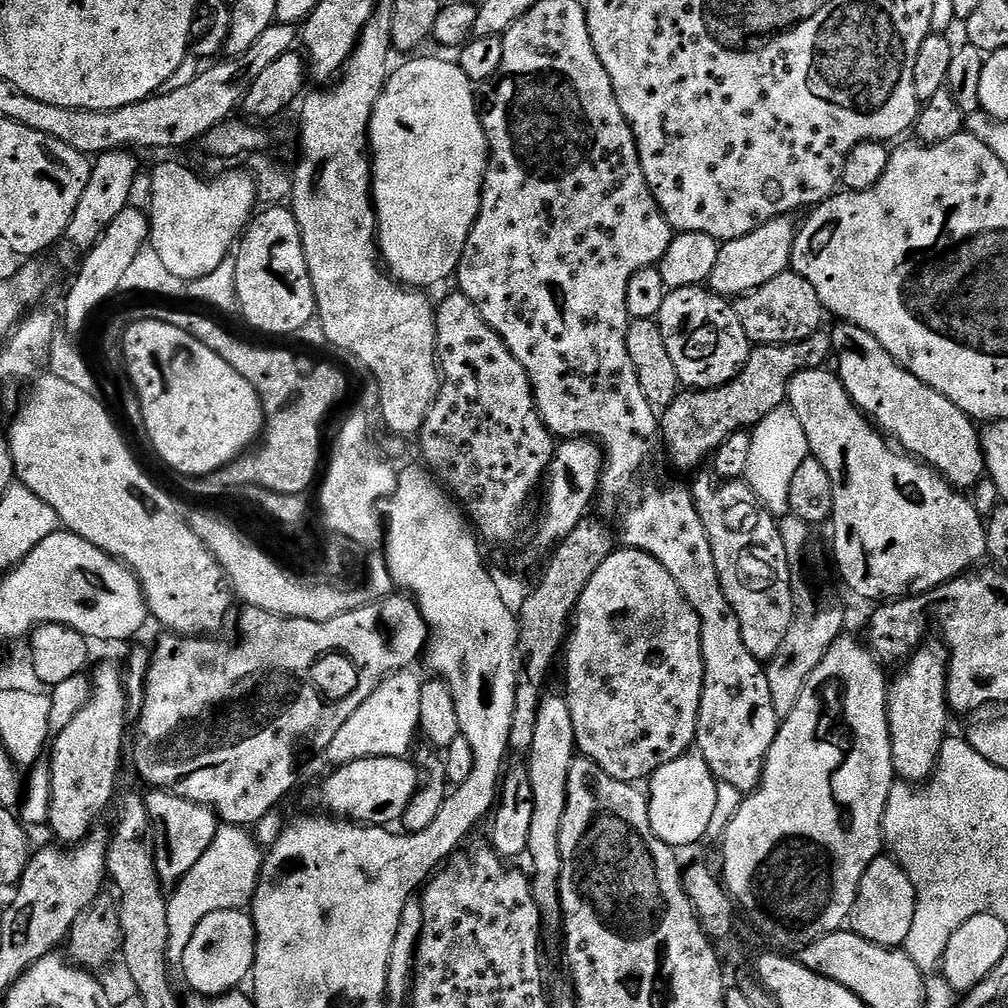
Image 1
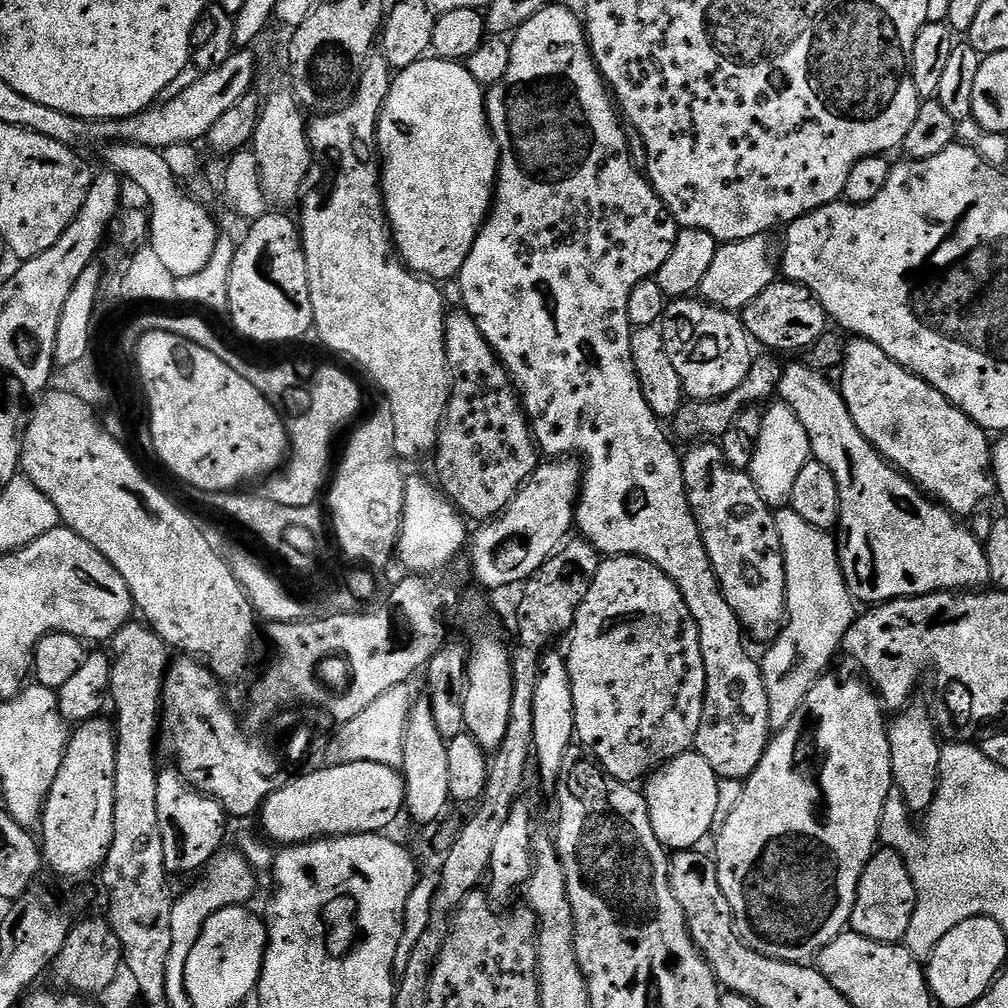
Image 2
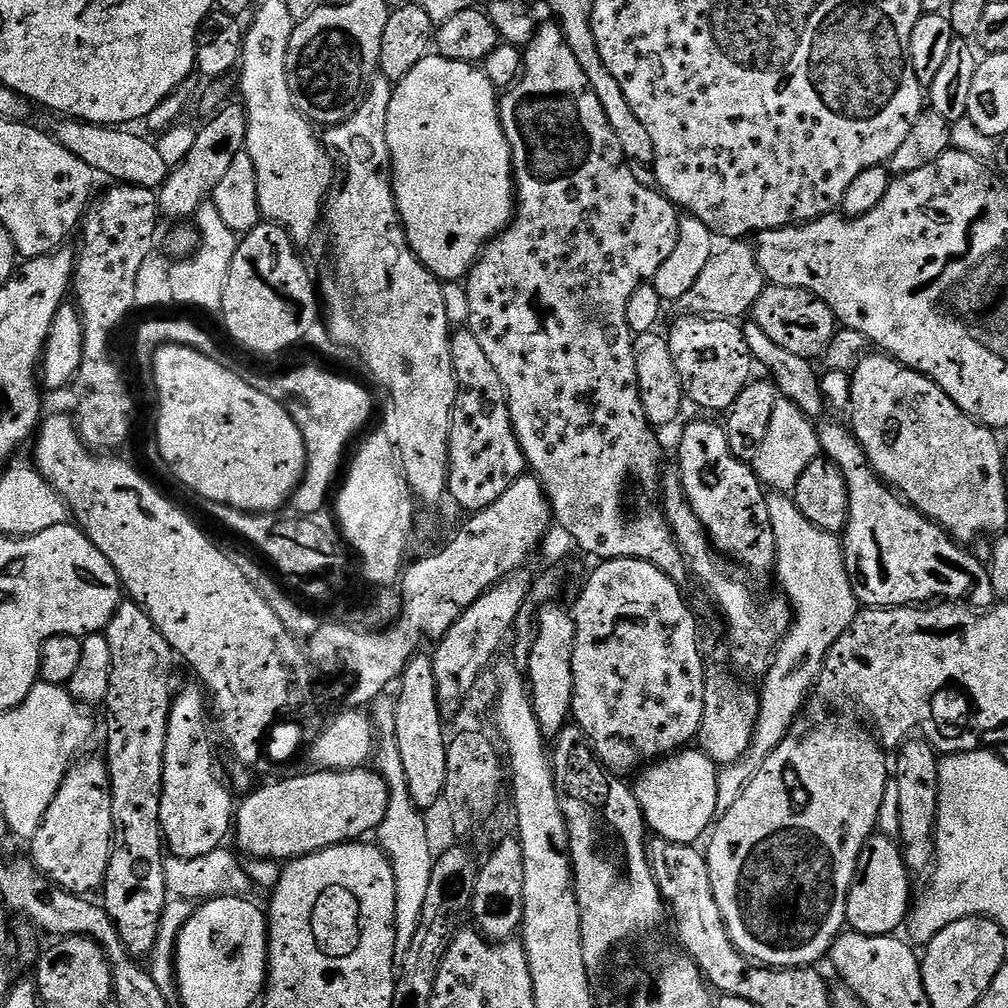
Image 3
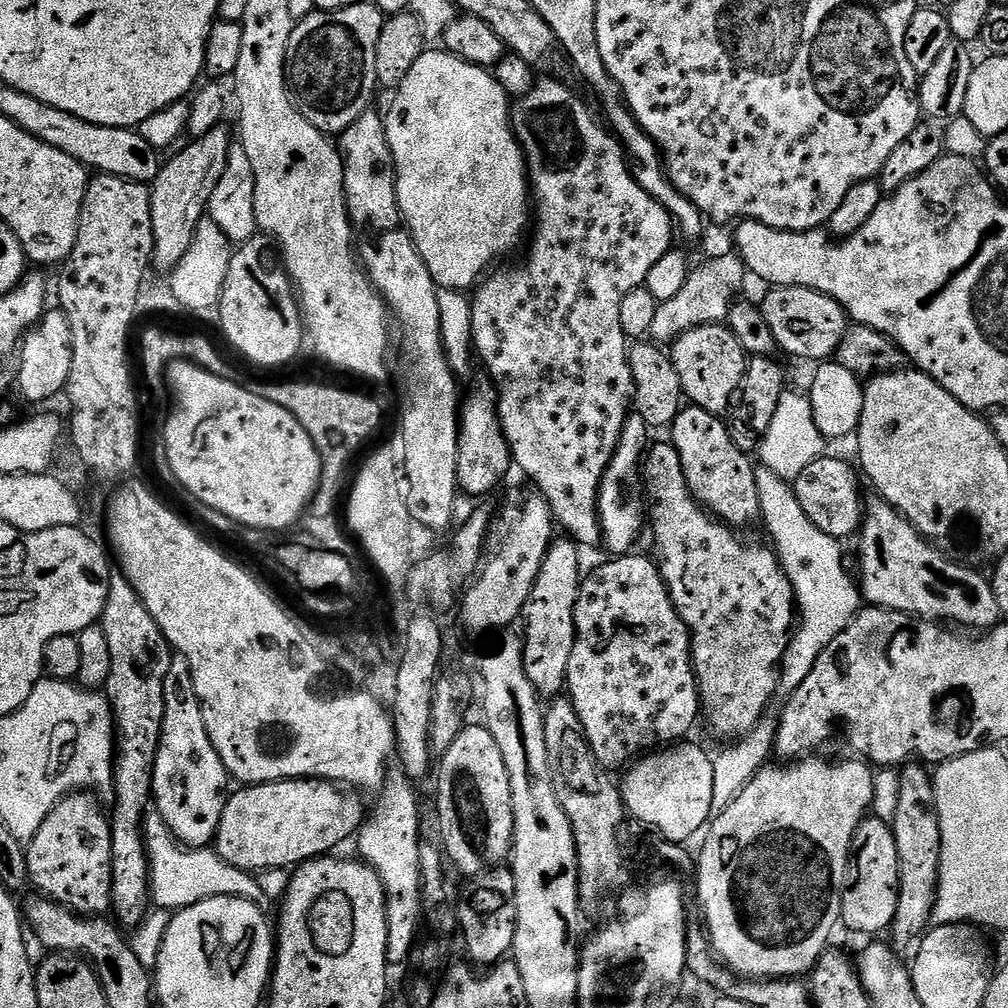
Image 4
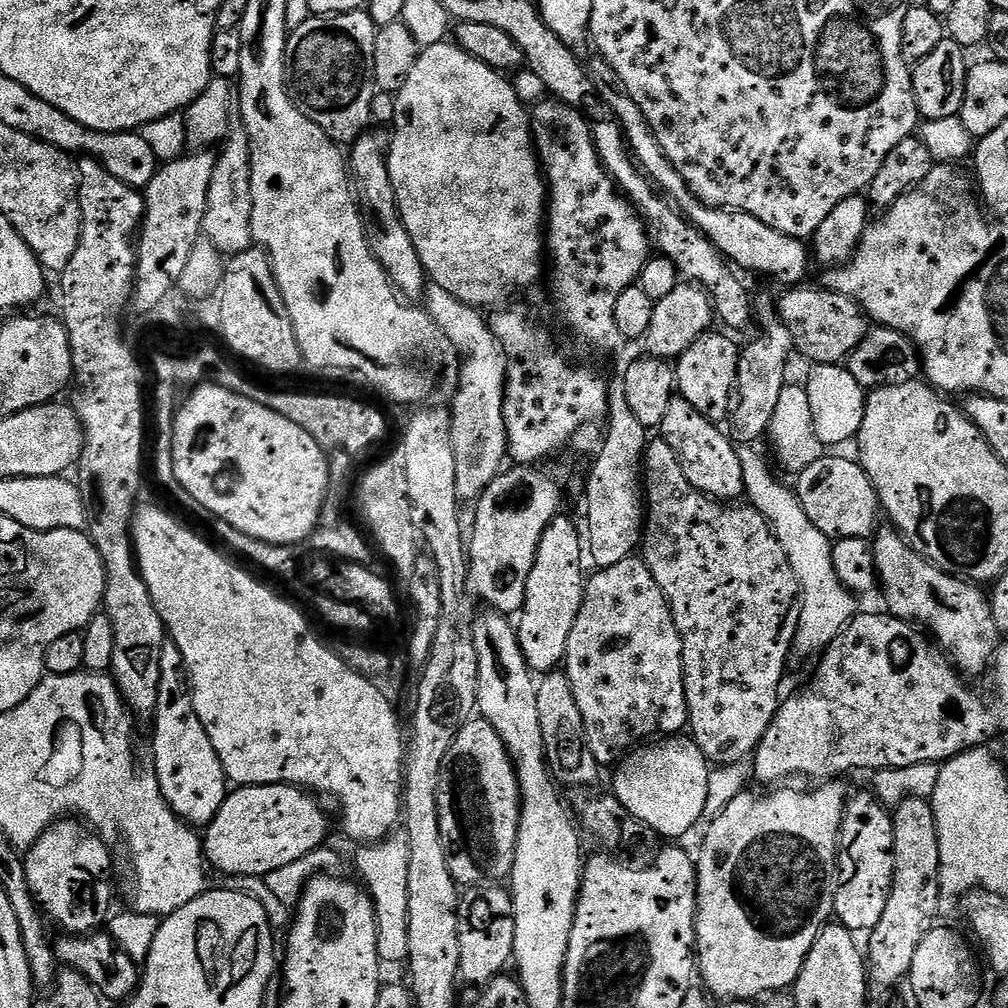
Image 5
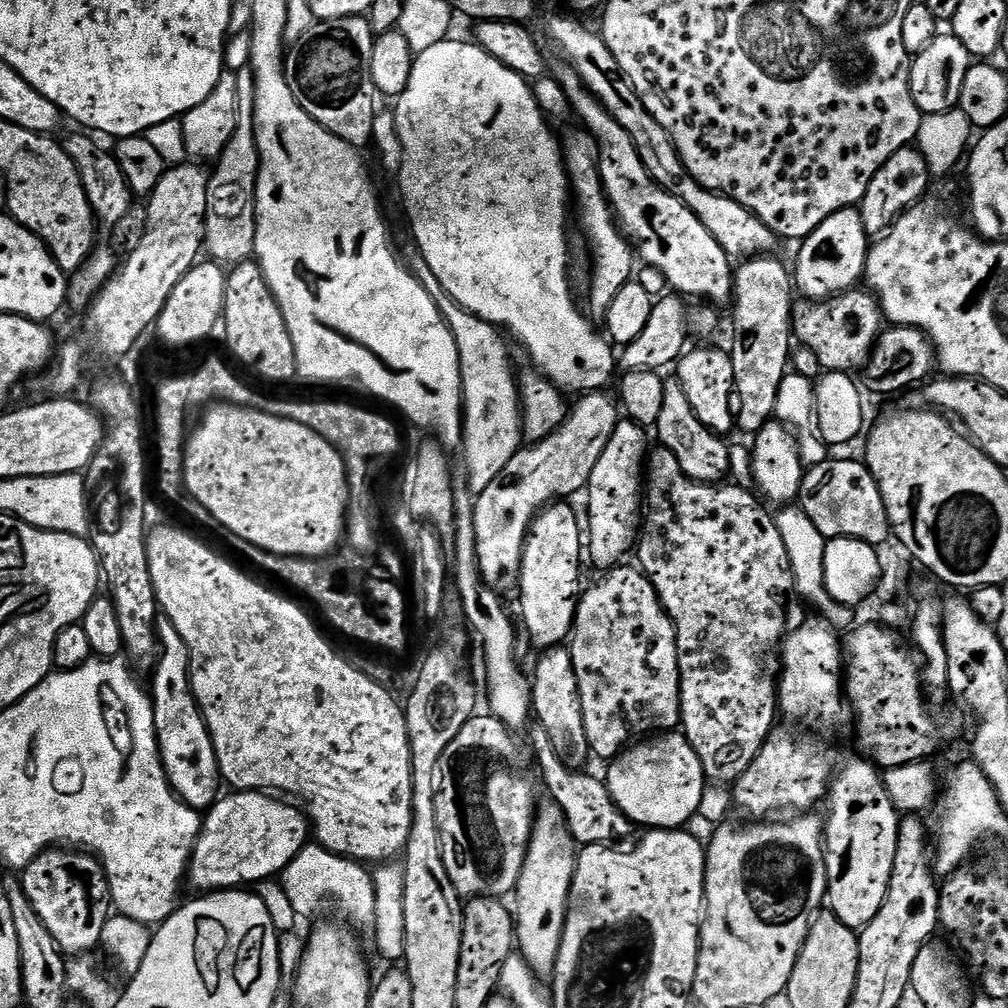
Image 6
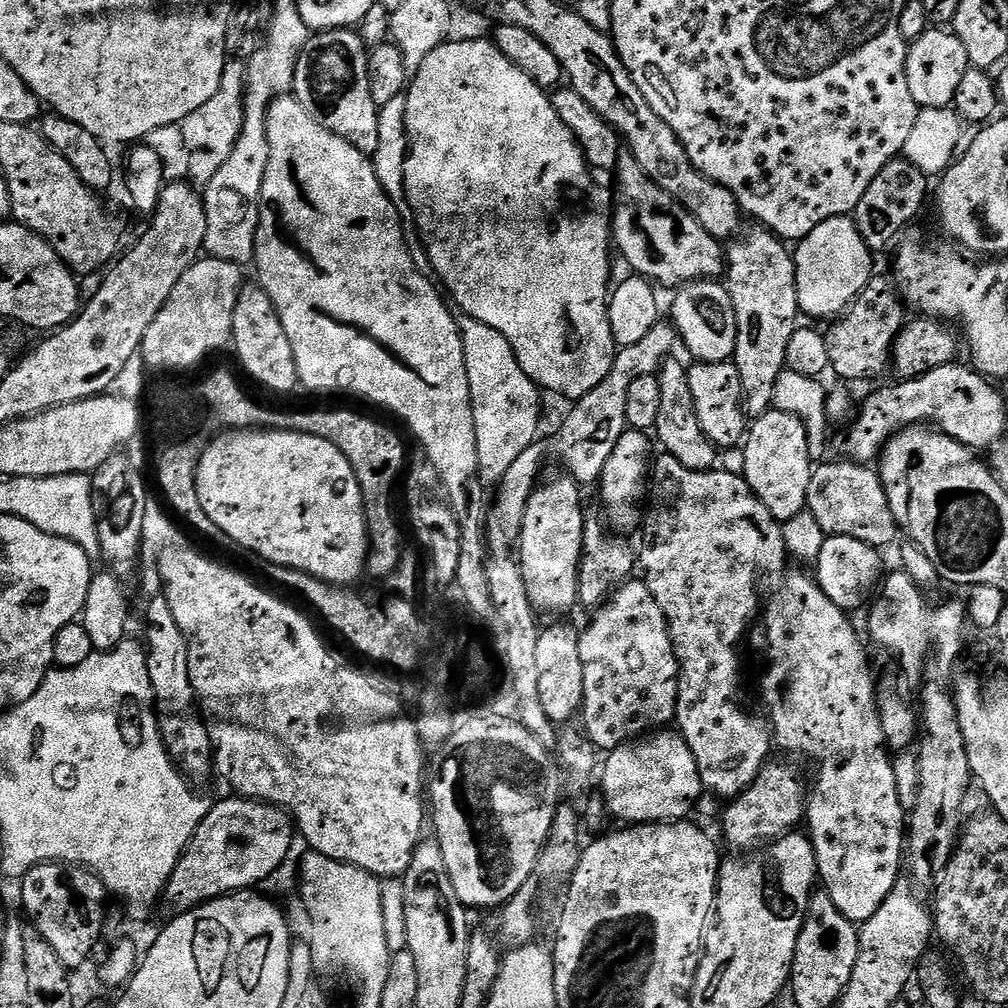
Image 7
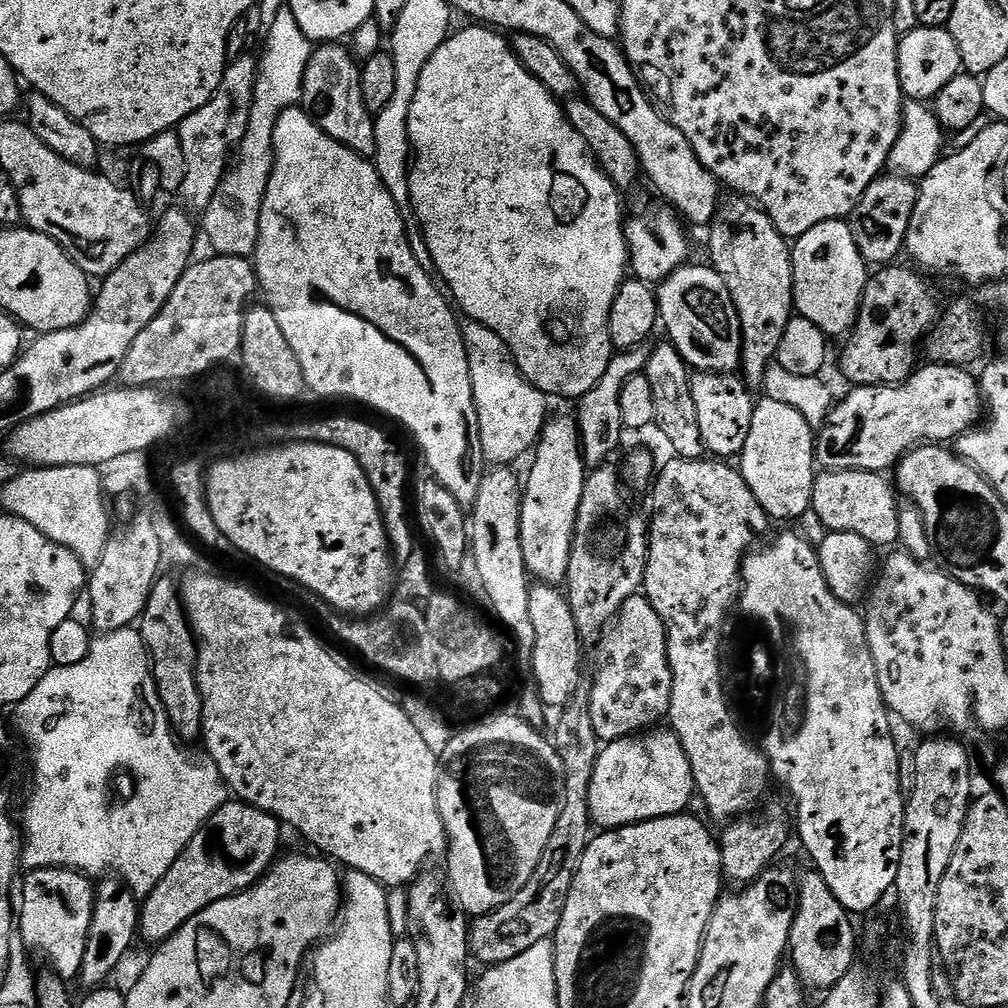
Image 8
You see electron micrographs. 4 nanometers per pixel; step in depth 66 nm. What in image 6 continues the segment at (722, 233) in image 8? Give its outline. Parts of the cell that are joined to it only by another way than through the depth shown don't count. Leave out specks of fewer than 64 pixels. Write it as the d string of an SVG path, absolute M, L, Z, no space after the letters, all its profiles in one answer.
M765 254L755 258L748 258L744 264L735 269L734 272L734 307L731 309L732 320L736 323L736 333L732 336L732 348L729 356L731 366L734 368L736 397L736 413L734 416L735 427L755 435L765 427L775 415L778 386L788 374L791 361L792 345L794 333L792 330L792 305L794 303L794 280L784 269L784 264L780 260L772 260L771 255Z

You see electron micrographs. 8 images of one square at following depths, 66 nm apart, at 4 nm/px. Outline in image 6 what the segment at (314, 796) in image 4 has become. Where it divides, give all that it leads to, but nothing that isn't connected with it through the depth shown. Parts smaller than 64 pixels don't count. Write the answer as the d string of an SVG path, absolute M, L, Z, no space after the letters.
M233 791L217 799L207 809L200 826L200 836L192 848L192 859L188 861L187 883L197 888L197 893L211 894L221 890L236 890L241 886L252 886L279 877L290 862L304 849L310 840L310 820L292 804L283 804L283 799L263 792Z

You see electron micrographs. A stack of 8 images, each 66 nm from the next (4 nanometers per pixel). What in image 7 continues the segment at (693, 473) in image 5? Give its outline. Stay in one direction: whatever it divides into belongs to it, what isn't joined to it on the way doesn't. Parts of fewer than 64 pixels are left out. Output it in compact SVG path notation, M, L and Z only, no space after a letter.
M669 358L660 365L658 373L660 382L660 401L658 402L658 418L654 436L660 439L660 444L667 455L678 458L682 466L695 472L707 472L717 463L718 449L702 434L698 426L698 418L694 410L694 402L690 398L688 386L688 368L680 365L676 358Z

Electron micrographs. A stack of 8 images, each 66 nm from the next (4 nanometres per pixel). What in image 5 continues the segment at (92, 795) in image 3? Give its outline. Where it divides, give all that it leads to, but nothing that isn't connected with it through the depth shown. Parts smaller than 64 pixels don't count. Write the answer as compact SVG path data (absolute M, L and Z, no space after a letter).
M64 818L59 822L52 825L51 828L47 828L40 837L36 839L35 844L31 848L27 849L24 856L24 865L26 866L26 878L28 879L28 885L32 891L32 896L35 898L37 905L46 913L47 919L51 921L53 925L61 924L65 928L65 933L68 934L92 934L97 930L105 927L106 921L109 919L112 908L112 856L108 853L109 845L105 843L103 839L87 823L81 822L76 818Z

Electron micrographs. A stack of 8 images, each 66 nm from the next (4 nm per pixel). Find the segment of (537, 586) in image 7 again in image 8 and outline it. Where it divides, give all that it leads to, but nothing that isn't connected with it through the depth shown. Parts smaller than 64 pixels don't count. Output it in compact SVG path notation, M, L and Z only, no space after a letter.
M571 415L554 416L540 432L531 457L532 469L528 472L528 480L526 476L522 484L520 542L529 577L542 584L560 586L568 579L572 535L578 516L578 502L582 500L586 465L575 419Z

